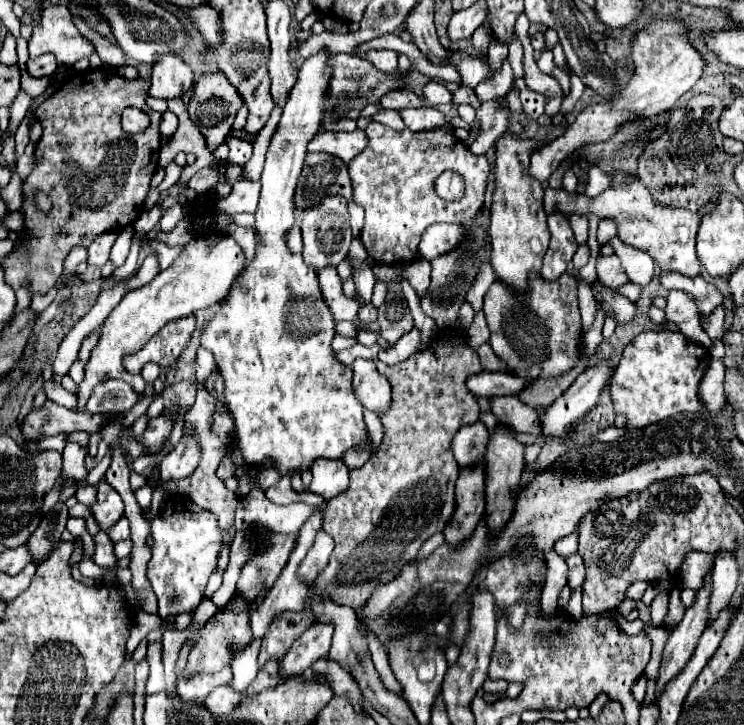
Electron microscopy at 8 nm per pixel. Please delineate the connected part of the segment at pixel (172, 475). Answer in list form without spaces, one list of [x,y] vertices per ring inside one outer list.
[[[182,438],[180,444],[170,452],[170,456],[164,456],[160,462],[160,474],[164,480],[180,480],[186,478],[200,460],[200,446],[192,438]]]

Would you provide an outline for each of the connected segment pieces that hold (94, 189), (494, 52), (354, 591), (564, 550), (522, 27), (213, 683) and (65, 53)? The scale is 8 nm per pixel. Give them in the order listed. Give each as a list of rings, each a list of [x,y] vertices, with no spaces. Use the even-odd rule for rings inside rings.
[[[92,70],[92,72],[74,74],[72,78],[68,78],[64,84],[60,84],[60,88],[50,98],[46,98],[36,108],[36,116],[44,132],[34,152],[36,168],[28,176],[28,180],[24,180],[24,188],[22,188],[24,192],[22,210],[26,214],[28,238],[22,242],[20,250],[14,250],[4,260],[6,282],[14,290],[18,290],[24,282],[30,280],[32,294],[48,292],[50,288],[54,288],[58,276],[62,274],[60,270],[62,270],[64,258],[70,254],[74,246],[88,248],[96,236],[110,230],[122,230],[142,214],[144,200],[150,190],[150,180],[158,168],[160,120],[162,120],[162,112],[148,108],[146,94],[148,94],[148,84],[144,80],[126,80],[116,72]],[[128,106],[140,108],[150,114],[152,124],[148,130],[138,134],[128,134],[122,130],[120,114]],[[36,190],[42,190],[46,196],[50,196],[52,200],[50,212],[42,212],[36,206],[36,198],[34,198]]]
[[[492,40],[488,48],[488,66],[492,72],[498,72],[502,68],[502,62],[508,56],[508,46],[502,46],[502,42]]]
[[[454,328],[440,330],[426,350],[412,354],[400,364],[388,366],[376,362],[376,366],[392,384],[392,406],[380,416],[384,438],[376,454],[362,468],[350,470],[348,490],[327,502],[323,530],[336,540],[336,550],[322,576],[316,578],[316,588],[326,588],[332,602],[354,610],[362,608],[378,584],[390,582],[404,564],[416,558],[420,546],[450,522],[454,514],[454,486],[460,472],[452,454],[452,438],[460,426],[478,422],[480,406],[476,396],[466,388],[466,378],[484,370],[476,350]]]
[[[578,531],[573,532],[564,538],[558,540],[554,546],[556,553],[561,556],[568,556],[578,551]]]
[[[522,14],[522,16],[518,18],[518,22],[516,22],[516,34],[518,34],[518,38],[520,38],[522,46],[530,46],[528,28],[530,28],[530,22],[528,22],[528,18],[524,18],[524,14]]]
[[[224,668],[218,674],[196,674],[192,678],[178,676],[178,696],[182,698],[184,704],[190,702],[202,704],[216,686],[230,684],[230,682],[232,682],[232,670],[228,668]]]
[[[64,4],[48,6],[42,10],[42,20],[34,26],[28,48],[30,58],[52,52],[62,64],[76,64],[78,60],[90,58],[94,54],[94,44],[80,34],[72,22],[68,6]]]

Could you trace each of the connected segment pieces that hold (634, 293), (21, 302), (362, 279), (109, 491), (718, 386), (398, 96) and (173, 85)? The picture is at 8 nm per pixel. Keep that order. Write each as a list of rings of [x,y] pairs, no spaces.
[[[628,282],[628,284],[622,286],[622,288],[616,288],[616,294],[624,294],[624,296],[628,296],[628,300],[632,300],[632,302],[636,302],[636,300],[640,298],[640,292],[642,292],[642,288],[640,288],[638,284],[632,284],[632,282]]]
[[[27,285],[22,286],[18,291],[16,291],[16,299],[17,302],[15,314],[30,306],[32,297]]]
[[[350,260],[350,264],[356,268],[354,282],[356,282],[356,288],[362,296],[362,302],[370,302],[372,292],[374,292],[374,284],[376,284],[376,278],[374,278],[370,264],[366,264],[364,260]]]
[[[102,478],[96,488],[98,488],[98,502],[92,506],[92,512],[100,528],[106,530],[112,524],[116,524],[120,516],[124,516],[124,502],[120,494],[106,482],[106,478]]]
[[[712,360],[700,382],[700,400],[704,402],[710,414],[720,414],[726,406],[722,382],[724,382],[724,364],[720,360]]]
[[[392,90],[380,100],[384,108],[420,108],[424,102],[410,90]]]
[[[164,54],[152,72],[150,94],[156,98],[182,96],[194,84],[190,66],[176,54]]]

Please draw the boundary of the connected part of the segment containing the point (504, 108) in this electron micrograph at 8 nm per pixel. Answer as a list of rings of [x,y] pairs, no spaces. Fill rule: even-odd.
[[[506,96],[484,102],[478,108],[476,116],[482,122],[482,132],[480,132],[478,140],[469,146],[469,149],[473,154],[481,156],[490,150],[490,146],[496,142],[496,138],[500,138],[500,134],[506,132],[506,122],[508,122],[508,100],[506,100]]]

